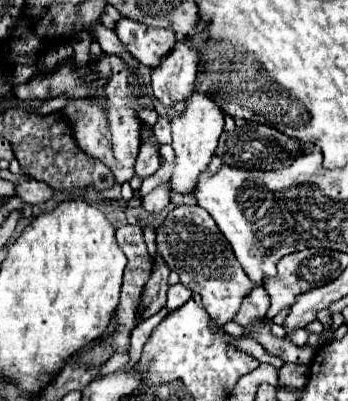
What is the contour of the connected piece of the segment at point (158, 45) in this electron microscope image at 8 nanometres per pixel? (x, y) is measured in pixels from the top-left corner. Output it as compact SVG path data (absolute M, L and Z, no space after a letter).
M125 17L117 23L115 31L129 53L149 69L155 69L179 41L171 29L155 29Z

